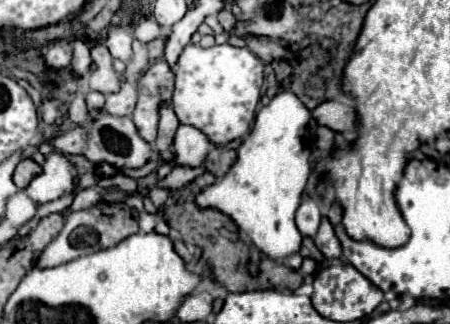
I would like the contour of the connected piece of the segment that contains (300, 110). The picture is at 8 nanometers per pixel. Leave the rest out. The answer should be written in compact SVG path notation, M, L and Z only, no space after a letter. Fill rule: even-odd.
M277 93L271 103L261 107L255 115L253 129L239 145L237 161L231 165L227 175L197 195L199 207L215 207L229 215L241 231L249 233L253 245L275 261L283 261L287 255L297 253L301 247L299 229L295 225L295 211L311 173L309 121L311 111L303 107L299 99L295 99L295 93ZM255 187L261 191L267 191L267 187L271 189L271 209L269 205L255 201L261 199L257 193L253 193Z

